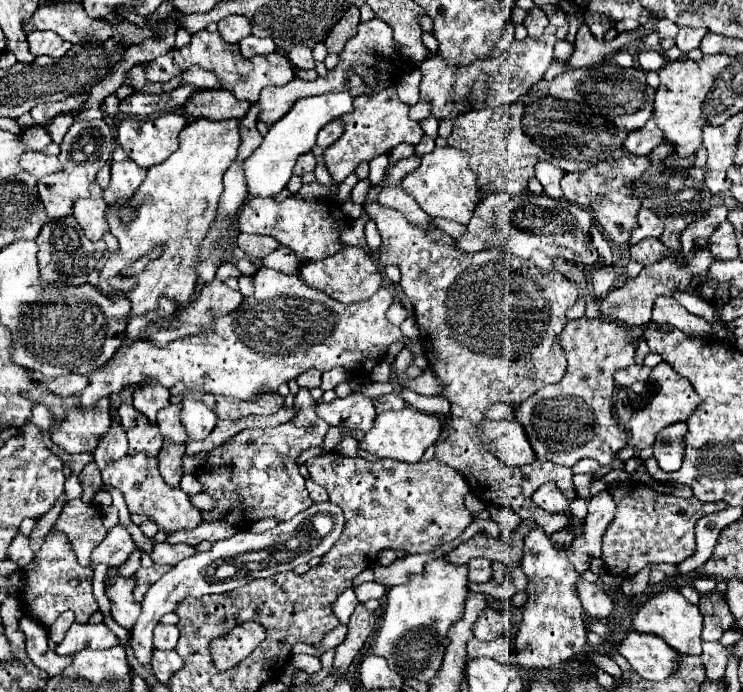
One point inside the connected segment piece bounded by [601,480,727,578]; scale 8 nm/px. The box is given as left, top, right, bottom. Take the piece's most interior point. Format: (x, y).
(650, 527)

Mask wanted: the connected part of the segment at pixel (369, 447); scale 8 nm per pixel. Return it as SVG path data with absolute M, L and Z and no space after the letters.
M405 406L399 412L381 412L375 418L375 426L371 428L371 432L367 432L365 438L361 440L361 448L377 458L391 458L391 460L413 464L421 460L423 452L431 444L435 444L439 434L441 434L441 420L437 416Z

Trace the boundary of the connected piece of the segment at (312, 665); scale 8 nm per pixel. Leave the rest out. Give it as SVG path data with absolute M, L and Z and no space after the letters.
M299 654L299 656L293 656L291 662L295 666L299 666L301 670L313 674L313 672L319 672L321 670L321 660L317 656L307 656L307 654Z

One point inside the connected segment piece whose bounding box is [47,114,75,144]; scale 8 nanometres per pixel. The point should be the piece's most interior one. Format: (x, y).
(58, 128)

